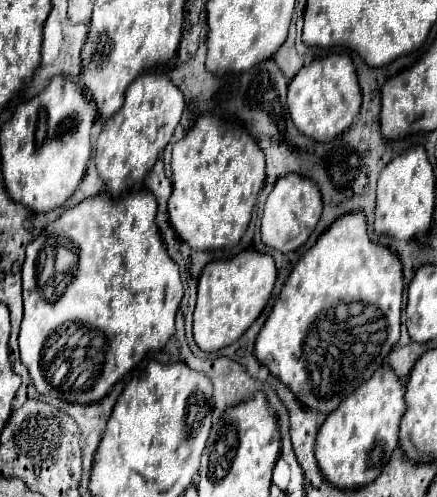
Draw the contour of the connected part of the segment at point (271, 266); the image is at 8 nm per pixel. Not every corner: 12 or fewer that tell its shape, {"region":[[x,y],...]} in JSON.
{"region":[[269,254],[209,262],[197,286],[201,350],[233,344],[277,278]]}

